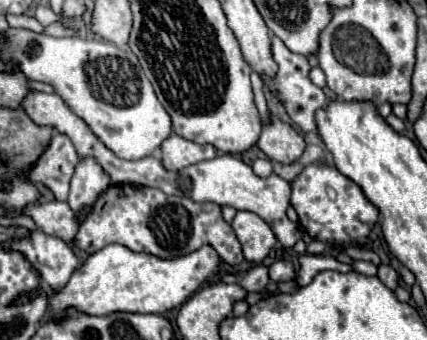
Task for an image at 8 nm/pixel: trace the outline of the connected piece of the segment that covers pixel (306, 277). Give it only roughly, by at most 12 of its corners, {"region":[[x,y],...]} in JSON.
{"region":[[304,255],[298,259],[298,285],[308,285],[314,273],[326,269],[348,273],[352,265],[330,255]]}

